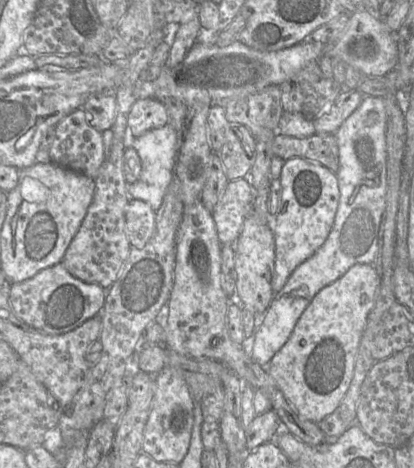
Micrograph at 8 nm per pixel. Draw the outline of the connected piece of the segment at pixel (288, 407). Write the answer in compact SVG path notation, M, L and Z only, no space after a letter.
M201 199L184 208L182 221L177 232L173 286L166 309L159 318L162 319L165 328L163 345L180 355L221 362L235 373L243 383L247 383L254 390L260 390L270 400L272 409L278 415L282 426L286 426L291 434L311 446L326 443L326 435L317 423L301 418L265 368L251 358L248 345L237 344L231 340L227 330L227 309L231 301L221 287L221 246L212 214L202 204Z

